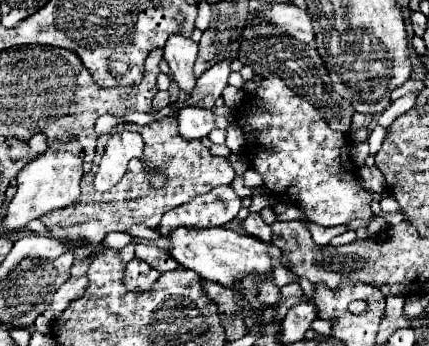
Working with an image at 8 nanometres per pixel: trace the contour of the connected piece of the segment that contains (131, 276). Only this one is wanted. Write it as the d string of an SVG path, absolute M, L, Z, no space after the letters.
M133 259L127 263L127 271L125 271L125 287L129 287L129 291L141 293L147 291L159 277L161 273L153 267L149 267L143 259Z

